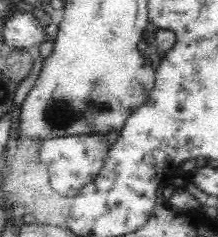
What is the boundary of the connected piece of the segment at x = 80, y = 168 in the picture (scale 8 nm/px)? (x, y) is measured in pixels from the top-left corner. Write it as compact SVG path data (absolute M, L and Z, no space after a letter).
M102 133L49 138L39 143L38 156L42 164L46 164L51 187L60 196L72 199L102 170L111 144L107 135Z

